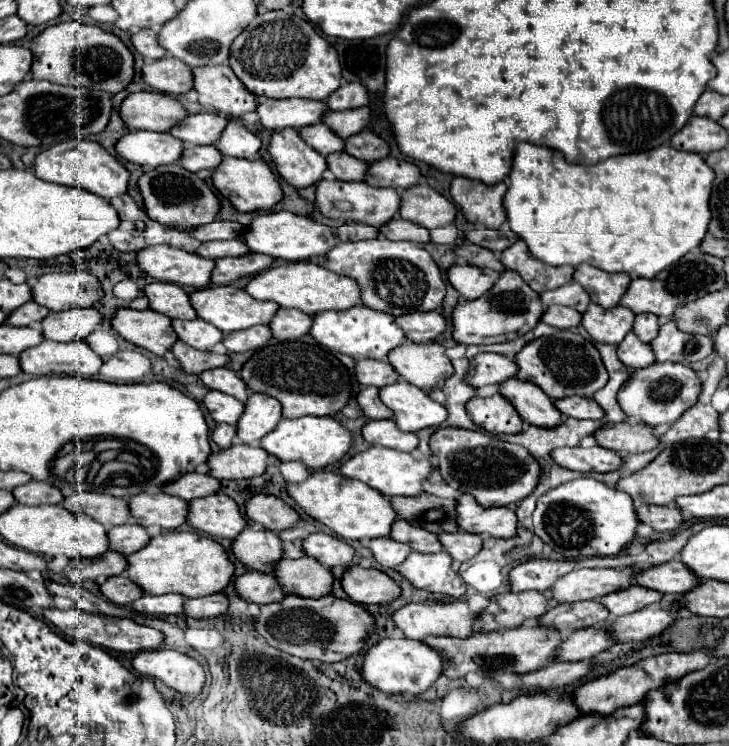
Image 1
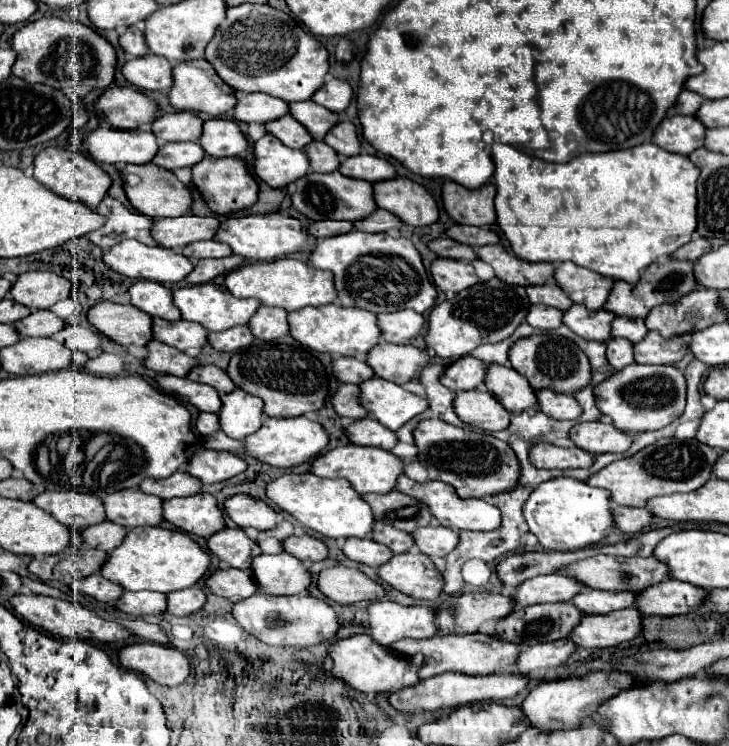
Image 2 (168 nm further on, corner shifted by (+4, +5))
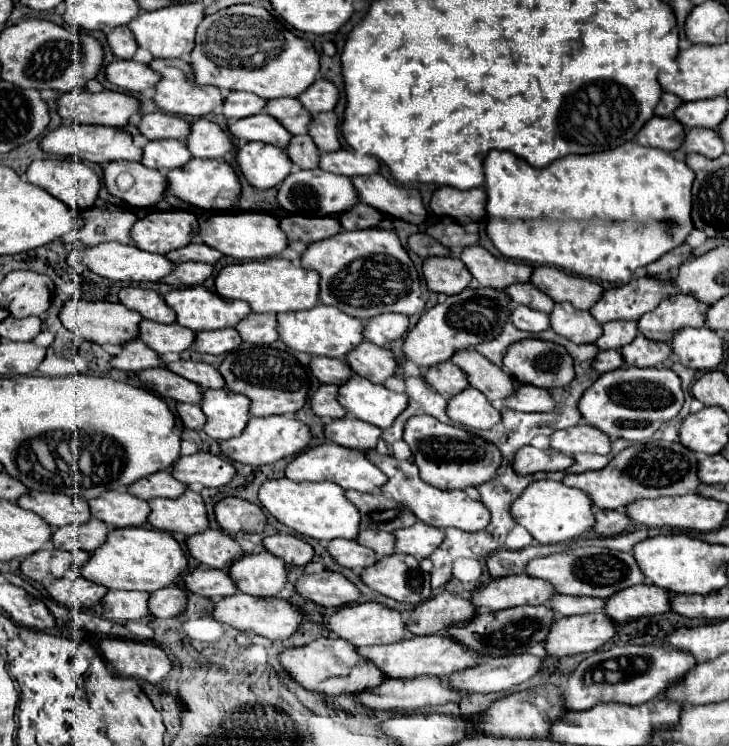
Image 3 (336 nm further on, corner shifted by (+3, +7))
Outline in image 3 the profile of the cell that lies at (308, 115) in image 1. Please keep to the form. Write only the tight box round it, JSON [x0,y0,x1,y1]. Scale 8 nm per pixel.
[222,91,266,119]

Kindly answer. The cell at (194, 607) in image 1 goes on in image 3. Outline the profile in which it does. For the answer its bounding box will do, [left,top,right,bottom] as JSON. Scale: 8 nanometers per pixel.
[148,585,186,619]

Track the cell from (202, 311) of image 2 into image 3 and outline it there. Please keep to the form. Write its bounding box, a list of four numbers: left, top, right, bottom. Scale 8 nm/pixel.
[164,287,250,333]

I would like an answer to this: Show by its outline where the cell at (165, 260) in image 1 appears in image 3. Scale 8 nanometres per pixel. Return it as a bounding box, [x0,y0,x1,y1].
[68,243,172,281]

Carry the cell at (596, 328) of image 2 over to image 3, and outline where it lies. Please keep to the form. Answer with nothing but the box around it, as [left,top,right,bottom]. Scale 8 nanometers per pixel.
[550,303,602,343]

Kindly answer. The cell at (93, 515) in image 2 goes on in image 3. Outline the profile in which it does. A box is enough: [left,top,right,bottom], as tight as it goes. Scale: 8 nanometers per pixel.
[16,491,90,527]

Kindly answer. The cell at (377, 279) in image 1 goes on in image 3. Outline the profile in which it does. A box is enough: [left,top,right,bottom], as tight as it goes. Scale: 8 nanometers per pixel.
[300,229,424,321]

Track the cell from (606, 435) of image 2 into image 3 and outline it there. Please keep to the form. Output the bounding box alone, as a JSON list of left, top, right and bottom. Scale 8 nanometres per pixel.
[550,425,610,455]

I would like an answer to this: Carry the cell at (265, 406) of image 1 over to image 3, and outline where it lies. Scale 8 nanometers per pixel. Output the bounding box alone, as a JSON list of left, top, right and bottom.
[200,389,250,441]

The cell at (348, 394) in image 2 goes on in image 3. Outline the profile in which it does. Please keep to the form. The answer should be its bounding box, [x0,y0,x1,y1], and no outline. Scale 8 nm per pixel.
[310,385,346,419]

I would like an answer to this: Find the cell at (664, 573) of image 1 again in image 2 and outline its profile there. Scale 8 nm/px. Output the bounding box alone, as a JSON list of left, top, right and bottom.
[569,555,669,593]

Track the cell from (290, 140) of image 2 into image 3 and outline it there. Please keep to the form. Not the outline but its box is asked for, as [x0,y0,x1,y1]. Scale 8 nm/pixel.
[228,113,292,149]

